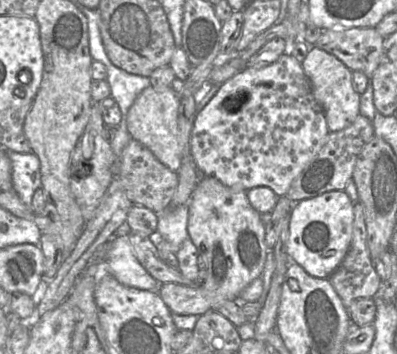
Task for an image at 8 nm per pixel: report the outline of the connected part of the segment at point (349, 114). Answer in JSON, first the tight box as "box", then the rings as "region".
{"box":[301,46,360,132],"region":[[[310,46],[301,67],[310,83],[313,97],[321,105],[330,132],[337,132],[351,125],[359,115],[360,94],[352,81],[352,71],[332,54]]]}

